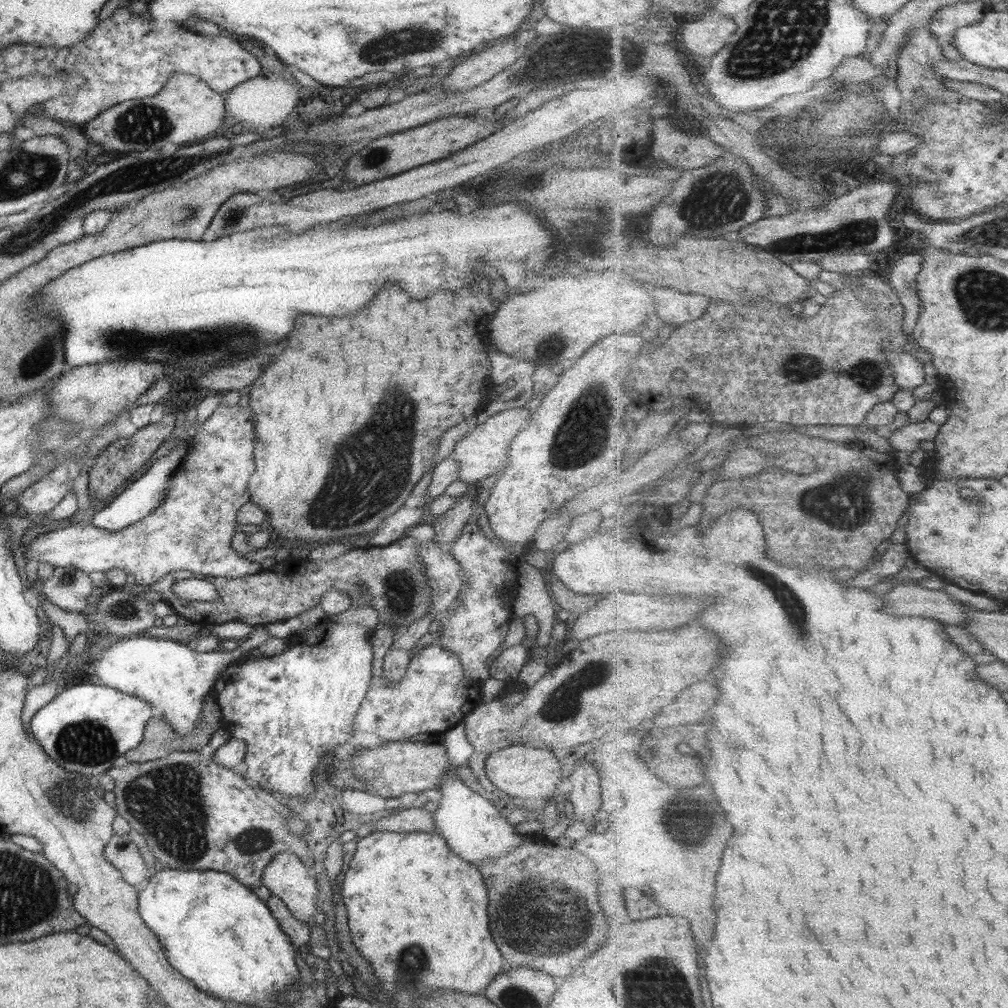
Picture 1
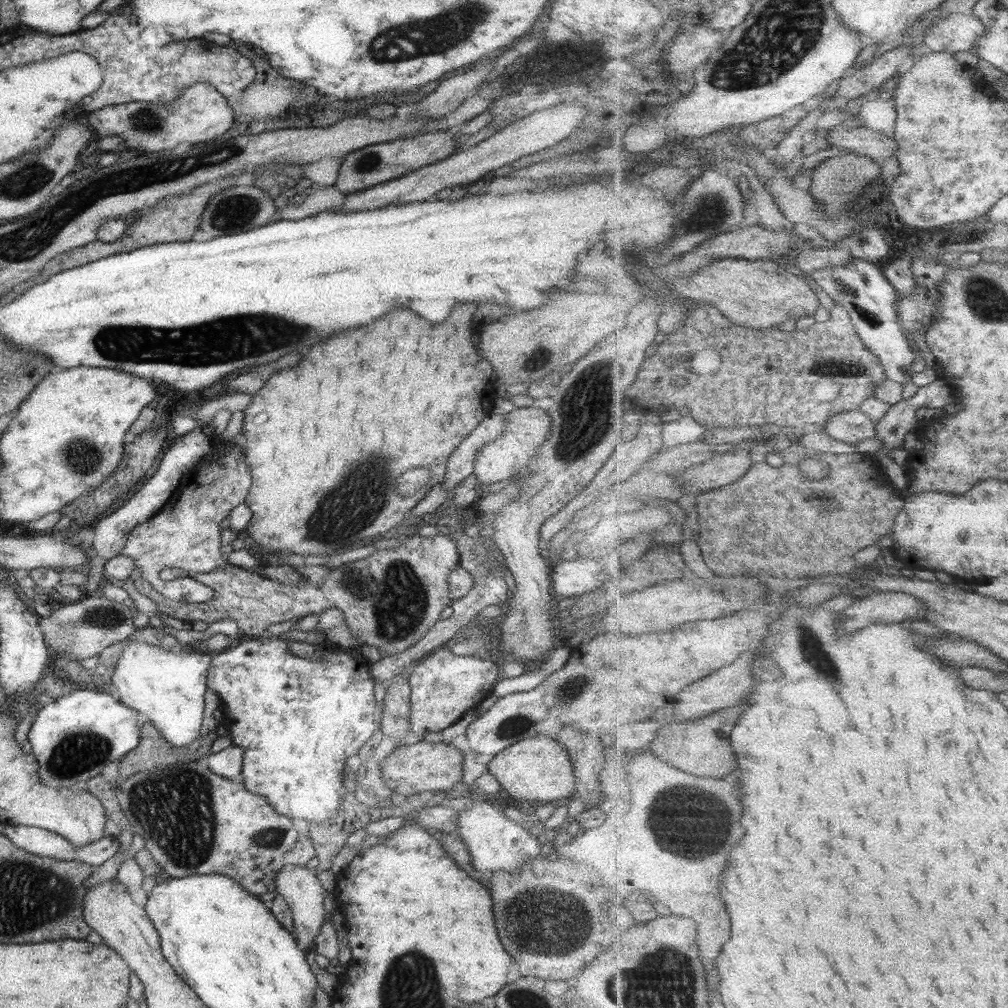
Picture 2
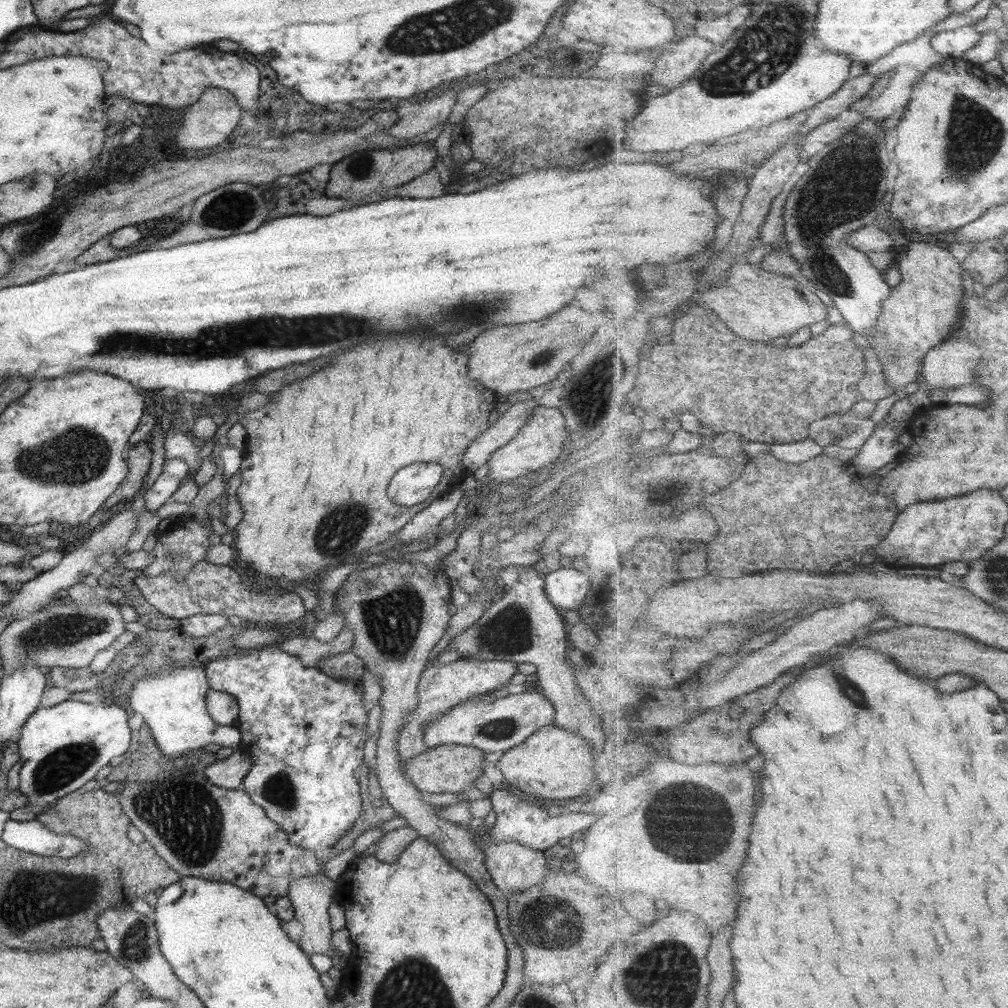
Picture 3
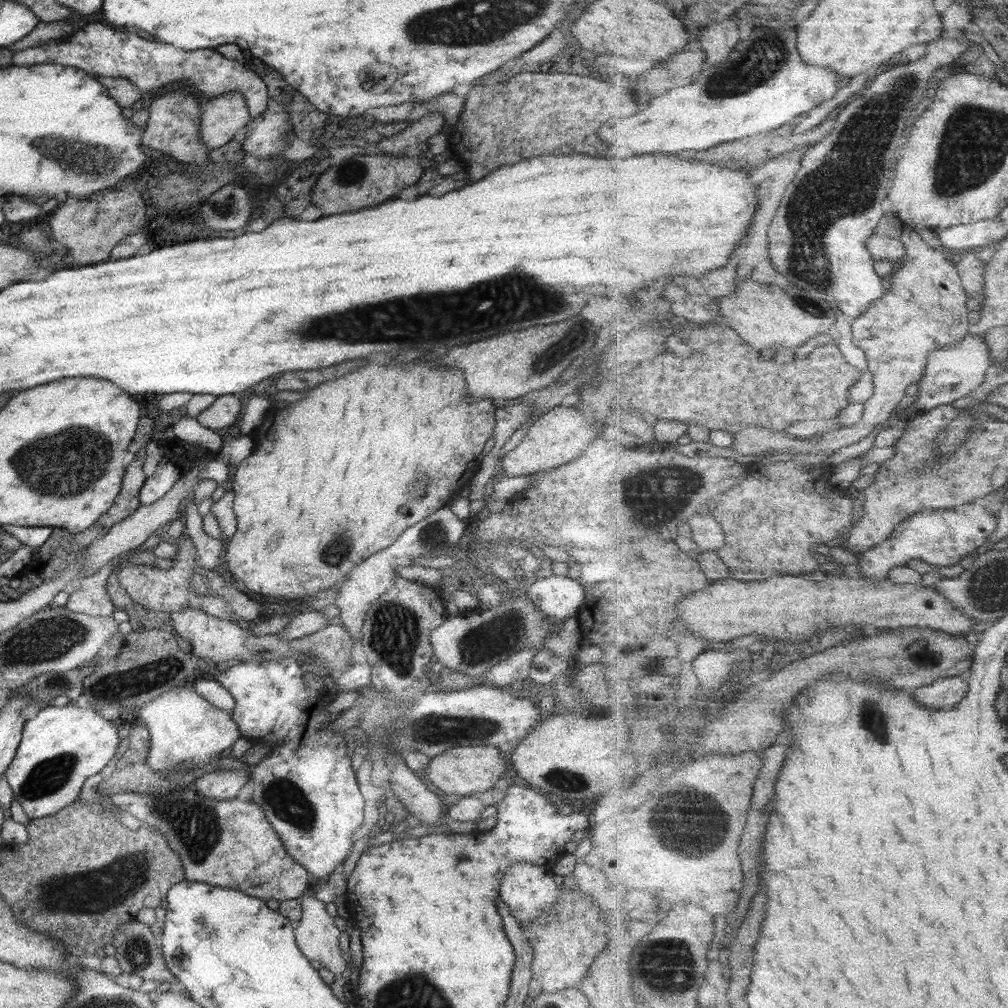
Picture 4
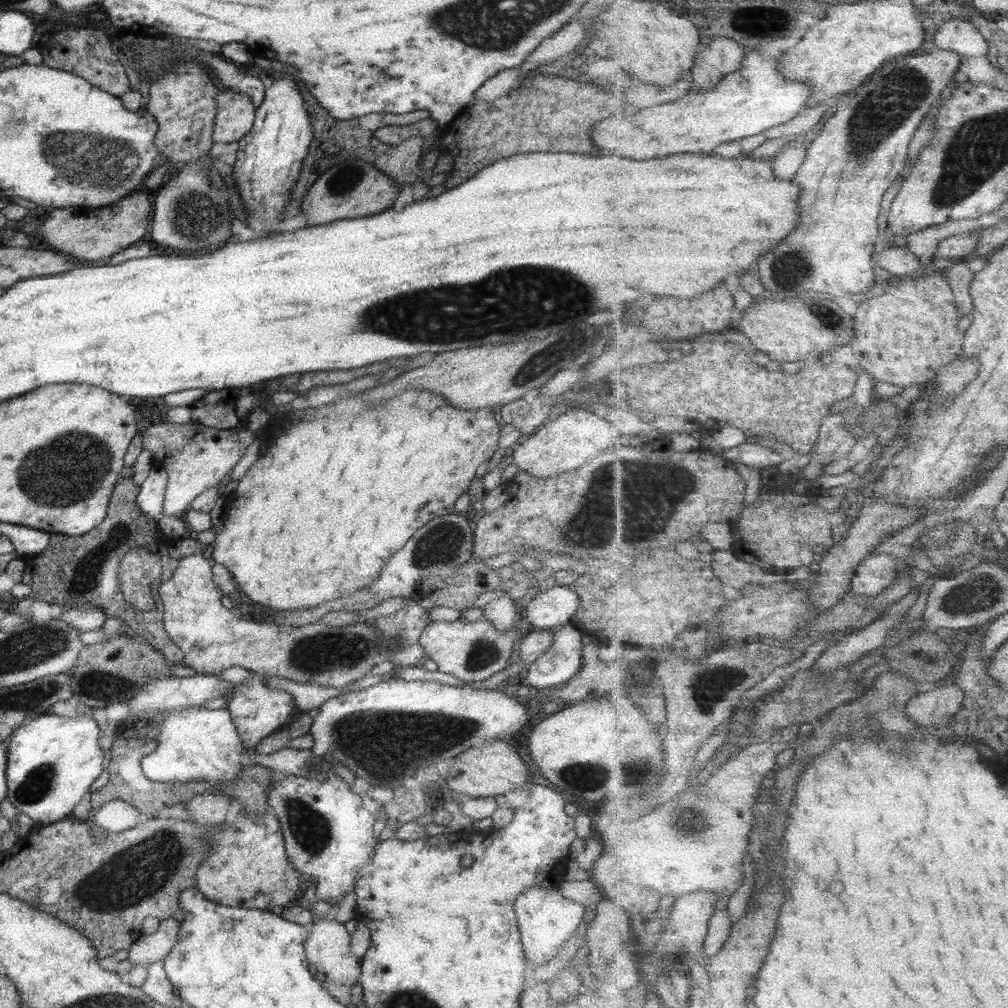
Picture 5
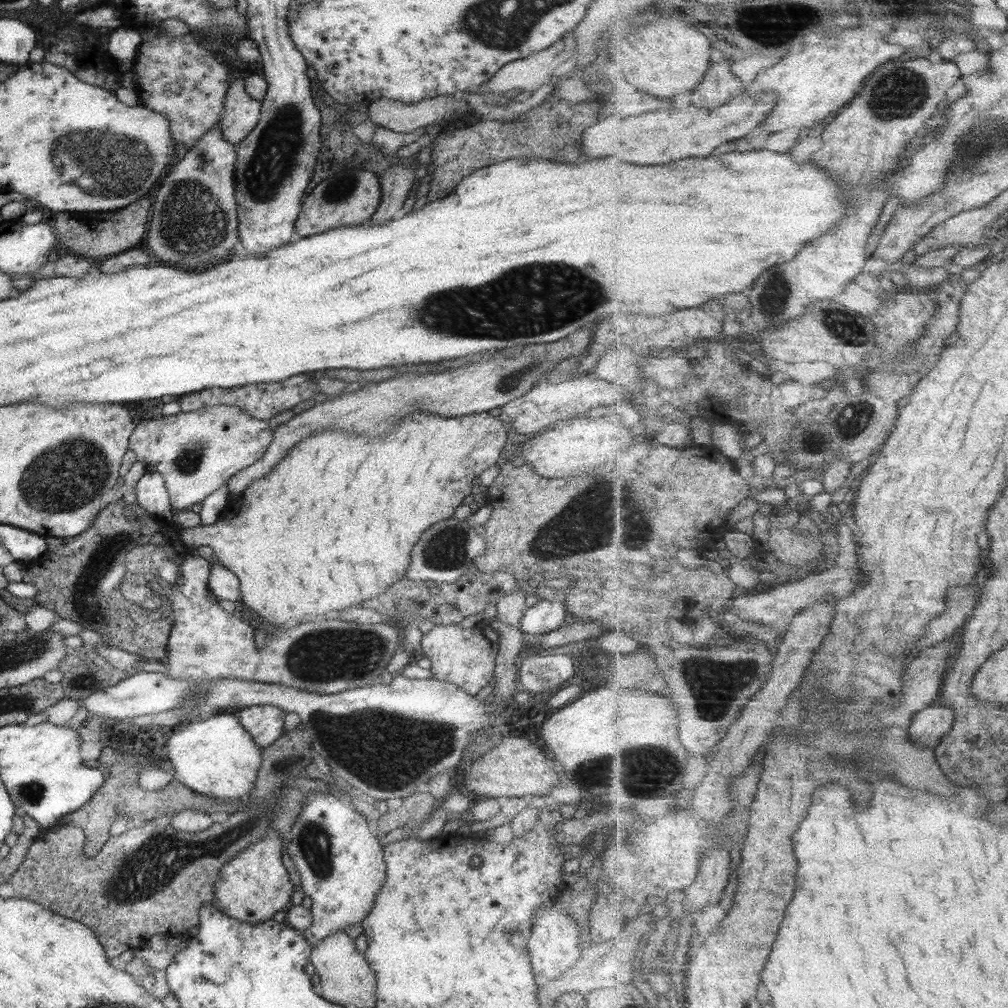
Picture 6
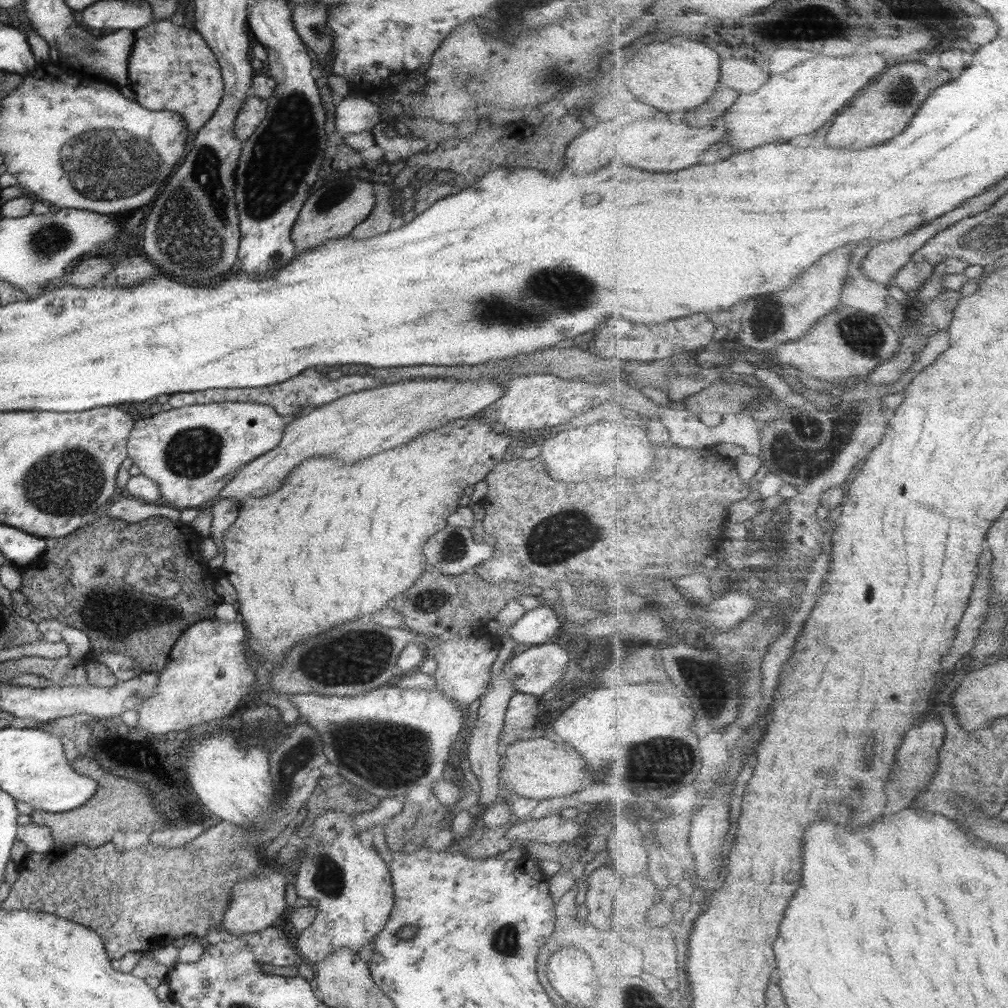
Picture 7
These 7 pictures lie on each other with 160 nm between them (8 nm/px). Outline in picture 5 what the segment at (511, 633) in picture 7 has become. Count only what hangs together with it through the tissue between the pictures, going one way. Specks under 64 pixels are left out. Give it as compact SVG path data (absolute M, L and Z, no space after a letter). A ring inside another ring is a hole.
M556 584L551 588L540 587L525 607L523 622L528 629L559 628L576 613L579 597L569 587Z

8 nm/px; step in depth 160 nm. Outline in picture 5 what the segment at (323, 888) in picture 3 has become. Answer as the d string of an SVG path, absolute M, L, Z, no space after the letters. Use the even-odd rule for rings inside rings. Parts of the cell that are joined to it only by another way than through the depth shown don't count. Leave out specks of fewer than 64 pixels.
M322 916L315 917L308 928L308 937L303 946L308 964L315 966L317 972L325 975L326 981L338 983L349 989L359 983L360 960L350 952L350 934L343 924L329 921Z

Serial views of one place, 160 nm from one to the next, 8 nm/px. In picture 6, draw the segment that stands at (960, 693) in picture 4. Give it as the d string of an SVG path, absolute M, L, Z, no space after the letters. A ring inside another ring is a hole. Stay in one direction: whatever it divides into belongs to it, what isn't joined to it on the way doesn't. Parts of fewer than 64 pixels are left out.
M936 700L925 710L914 714L908 728L910 739L917 744L935 749L941 738L953 728L954 722L954 712Z

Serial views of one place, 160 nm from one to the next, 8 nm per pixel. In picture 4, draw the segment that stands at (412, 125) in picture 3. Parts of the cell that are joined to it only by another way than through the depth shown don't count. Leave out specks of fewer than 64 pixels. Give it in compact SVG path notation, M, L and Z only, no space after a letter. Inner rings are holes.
M432 112L417 118L417 122L413 126L408 126L405 130L401 130L395 136L395 140L381 140L379 142L379 150L385 156L393 156L393 152L397 154L405 154L407 146L413 144L421 144L425 142L429 136L433 136L437 130L441 130L443 117L438 112Z

